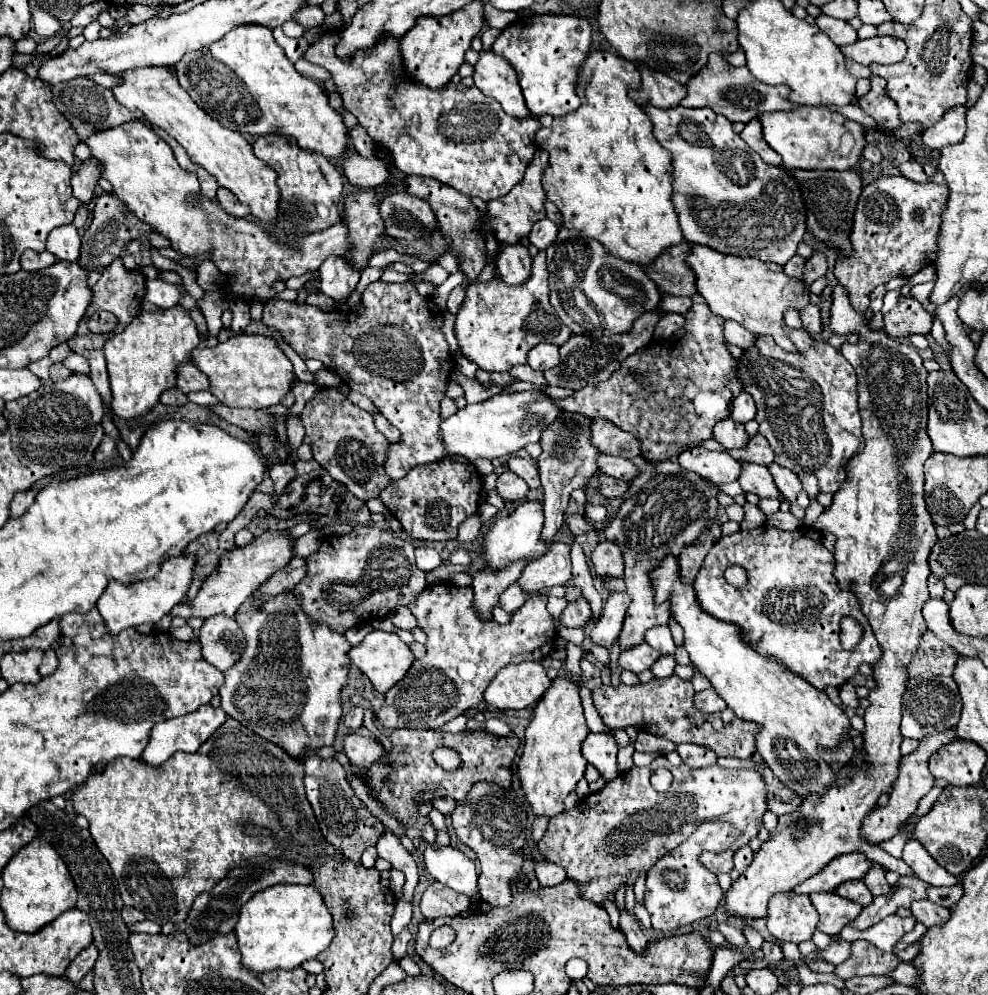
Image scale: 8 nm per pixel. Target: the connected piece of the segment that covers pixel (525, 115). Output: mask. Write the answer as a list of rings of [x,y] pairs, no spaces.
[[[480,51],[480,59],[474,65],[474,85],[484,95],[496,99],[508,115],[518,119],[534,119],[534,115],[526,111],[516,71],[508,65],[506,59],[494,55],[492,51]]]

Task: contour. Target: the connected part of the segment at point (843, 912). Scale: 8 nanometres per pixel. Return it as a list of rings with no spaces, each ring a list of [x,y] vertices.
[[[812,893],[810,895],[812,905],[816,907],[816,911],[820,913],[820,921],[818,921],[818,929],[828,933],[828,935],[836,935],[842,931],[844,923],[856,919],[862,913],[862,905],[842,899],[838,893]]]

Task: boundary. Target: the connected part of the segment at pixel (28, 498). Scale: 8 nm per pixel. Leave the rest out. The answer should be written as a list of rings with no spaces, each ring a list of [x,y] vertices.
[[[22,491],[22,493],[16,493],[12,503],[10,503],[10,515],[12,517],[22,517],[26,513],[26,509],[34,503],[34,493],[32,491]]]

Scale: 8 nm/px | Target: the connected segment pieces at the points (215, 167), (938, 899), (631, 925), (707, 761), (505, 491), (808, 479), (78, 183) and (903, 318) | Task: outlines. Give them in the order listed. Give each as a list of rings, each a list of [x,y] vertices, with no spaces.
[[[144,67],[122,73],[124,85],[112,89],[118,103],[126,105],[130,111],[140,109],[144,117],[164,129],[170,137],[174,137],[188,153],[190,161],[204,167],[212,177],[216,177],[220,187],[230,189],[240,203],[250,207],[250,217],[260,223],[274,225],[278,217],[278,199],[280,189],[276,185],[276,171],[264,165],[264,161],[256,159],[252,153],[252,145],[232,129],[222,127],[216,119],[212,119],[206,111],[202,111],[186,89],[180,87],[178,79],[170,75],[168,67]]]
[[[952,885],[952,887],[928,887],[928,899],[934,901],[936,905],[950,907],[962,897],[962,885]]]
[[[628,911],[620,913],[620,927],[626,933],[626,941],[628,941],[630,949],[634,953],[642,953],[646,949],[646,945],[648,945],[648,939],[644,937],[644,933],[642,933],[640,925],[634,921],[634,917],[628,915]]]
[[[678,745],[676,751],[688,767],[708,767],[716,763],[716,753],[700,745]]]
[[[504,471],[498,475],[498,481],[496,481],[496,491],[498,495],[504,499],[504,501],[522,501],[526,497],[526,491],[528,491],[528,485],[518,477],[514,475],[512,471]]]
[[[802,475],[800,479],[802,479],[802,487],[804,487],[804,491],[808,493],[810,499],[816,497],[816,495],[820,493],[820,489],[818,489],[818,481],[816,481],[814,475]]]
[[[94,159],[82,163],[80,169],[76,173],[72,173],[74,197],[80,199],[80,203],[88,203],[92,199],[92,195],[94,195],[94,189],[96,189],[98,179],[100,179],[98,163]]]
[[[900,297],[898,305],[884,315],[884,331],[890,337],[908,337],[914,333],[928,335],[934,317],[912,297]]]

